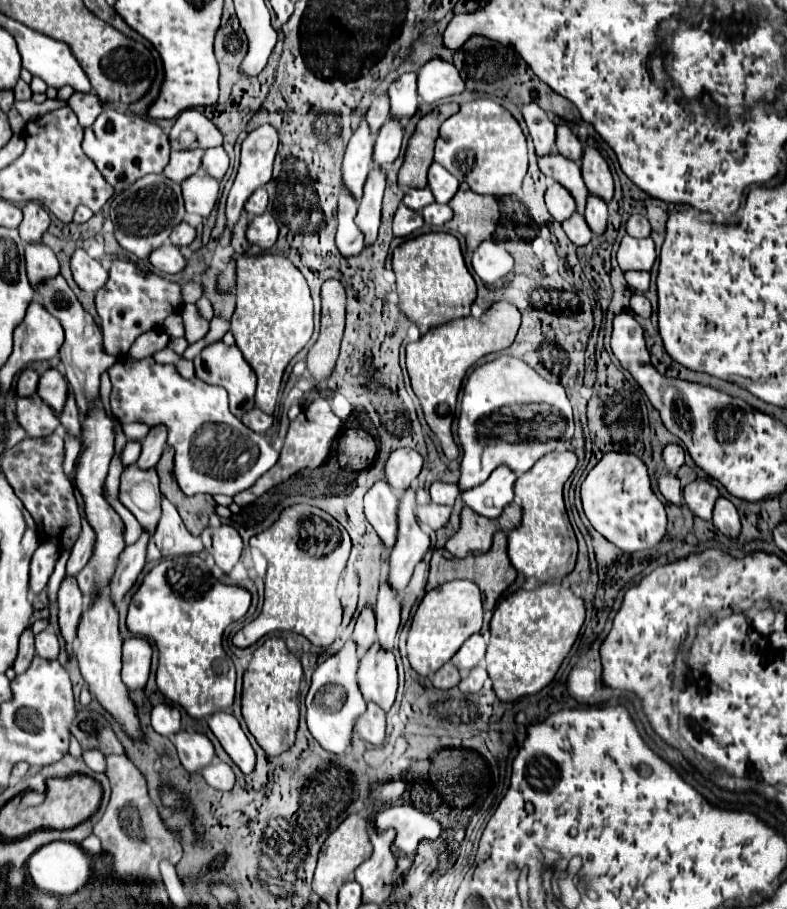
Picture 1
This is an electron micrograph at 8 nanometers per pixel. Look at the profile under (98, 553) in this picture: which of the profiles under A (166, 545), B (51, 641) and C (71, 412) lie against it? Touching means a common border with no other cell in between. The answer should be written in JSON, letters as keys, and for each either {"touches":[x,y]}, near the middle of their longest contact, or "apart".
{"A":"apart","B":"apart","C":{"touches":[80,426]}}

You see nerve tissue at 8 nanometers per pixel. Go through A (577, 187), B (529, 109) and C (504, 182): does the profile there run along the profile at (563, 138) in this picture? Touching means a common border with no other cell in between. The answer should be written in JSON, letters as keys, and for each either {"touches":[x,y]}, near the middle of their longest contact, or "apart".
{"A":{"touches":[565,157]},"B":{"touches":[555,139]},"C":"apart"}

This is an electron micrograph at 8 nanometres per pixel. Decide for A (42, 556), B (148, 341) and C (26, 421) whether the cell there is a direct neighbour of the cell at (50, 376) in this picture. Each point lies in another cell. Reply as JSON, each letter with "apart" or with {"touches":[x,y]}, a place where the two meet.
{"A":"apart","B":"apart","C":{"touches":[46,404]}}

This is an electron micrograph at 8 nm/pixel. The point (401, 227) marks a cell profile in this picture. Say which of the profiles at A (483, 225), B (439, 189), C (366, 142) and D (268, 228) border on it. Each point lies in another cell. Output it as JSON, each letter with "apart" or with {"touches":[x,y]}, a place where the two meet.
{"A":"apart","B":"apart","C":"apart","D":"apart"}

